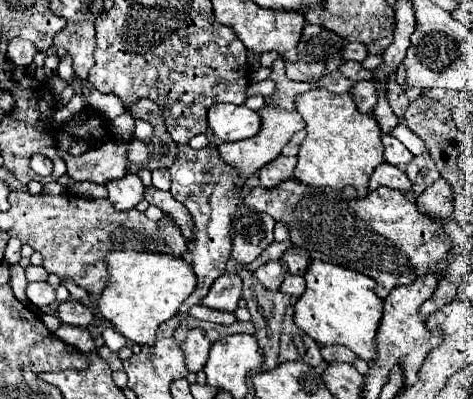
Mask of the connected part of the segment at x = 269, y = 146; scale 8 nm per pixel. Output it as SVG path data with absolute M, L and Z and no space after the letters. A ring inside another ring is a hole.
M261 108L259 110L261 114L261 132L249 140L241 140L241 142L225 142L225 144L219 144L219 158L229 164L231 168L235 168L239 172L239 178L237 178L237 186L245 184L251 176L257 174L257 170L261 170L265 164L269 164L271 160L275 160L279 154L281 154L281 148L289 142L289 138L305 128L305 122L301 120L299 112L293 110L293 112L281 112L281 108Z

